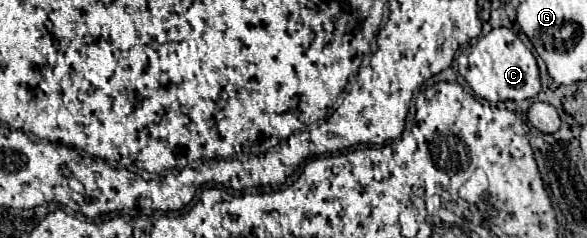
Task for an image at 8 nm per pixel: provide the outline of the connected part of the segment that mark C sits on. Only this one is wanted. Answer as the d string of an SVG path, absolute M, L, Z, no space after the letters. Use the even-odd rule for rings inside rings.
M493 28L487 36L481 36L473 46L457 56L459 74L467 80L471 90L489 102L497 100L527 100L541 90L537 60L531 50L509 28Z

